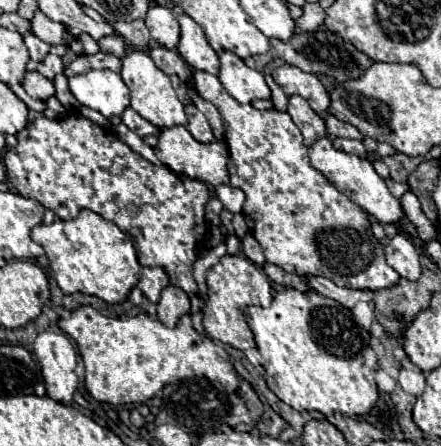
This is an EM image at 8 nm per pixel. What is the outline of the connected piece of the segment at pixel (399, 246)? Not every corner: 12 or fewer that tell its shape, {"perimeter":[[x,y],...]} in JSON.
{"perimeter":[[396,235],[384,245],[388,265],[408,281],[422,267],[412,241]]}

